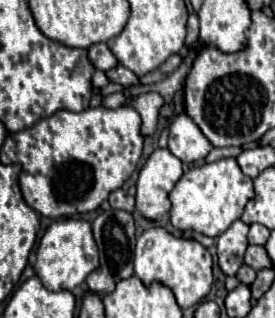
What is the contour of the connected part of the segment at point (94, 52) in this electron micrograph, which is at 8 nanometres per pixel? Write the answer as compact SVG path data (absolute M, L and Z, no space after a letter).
M107 43L91 45L87 51L89 51L89 61L91 61L91 65L93 65L95 69L99 69L99 71L109 71L109 69L113 69L113 67L117 65L117 59L115 59L115 55L109 51Z

